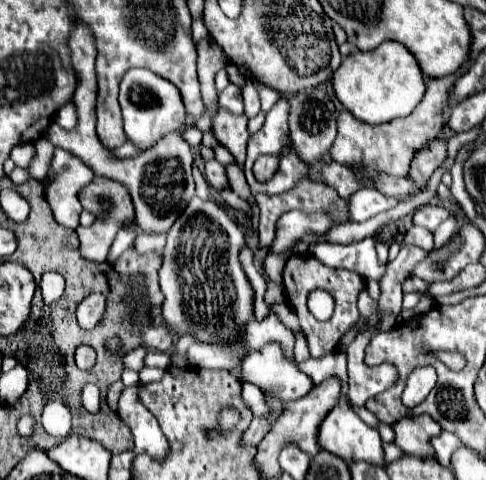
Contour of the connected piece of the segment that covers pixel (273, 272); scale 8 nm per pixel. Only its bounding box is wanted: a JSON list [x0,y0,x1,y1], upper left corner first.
[265,252,293,282]

